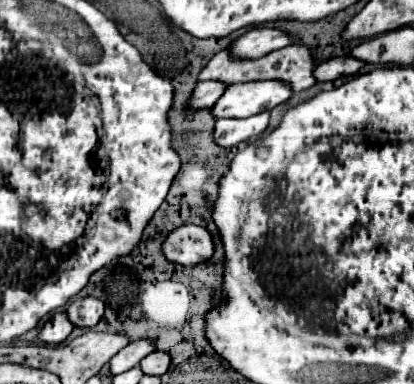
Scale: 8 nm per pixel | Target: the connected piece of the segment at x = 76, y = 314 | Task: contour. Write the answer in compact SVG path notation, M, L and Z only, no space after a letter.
M82 297L82 299L72 301L68 305L66 313L68 313L68 319L74 327L92 329L92 327L96 327L96 323L100 321L100 317L104 313L104 303L100 299Z

